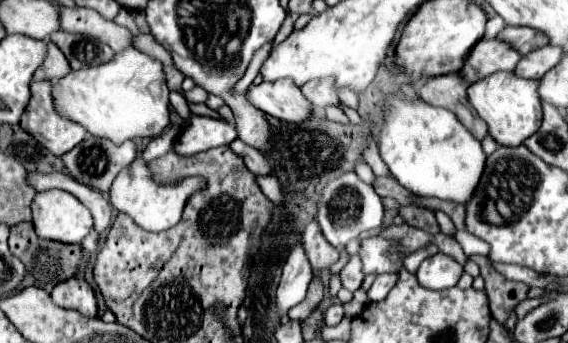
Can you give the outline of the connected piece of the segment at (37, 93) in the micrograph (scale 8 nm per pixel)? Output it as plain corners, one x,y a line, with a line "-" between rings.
33,81
31,101
21,117
21,127
55,155
63,155
79,145
87,131
57,113
53,101
53,81

